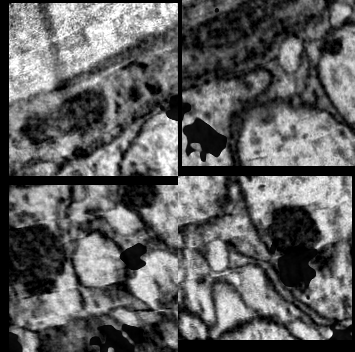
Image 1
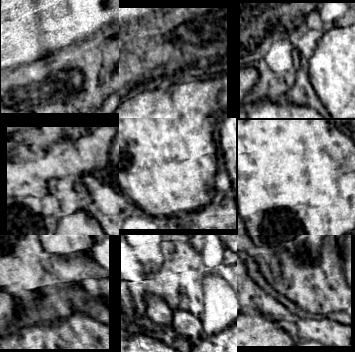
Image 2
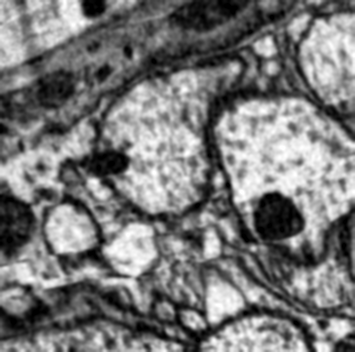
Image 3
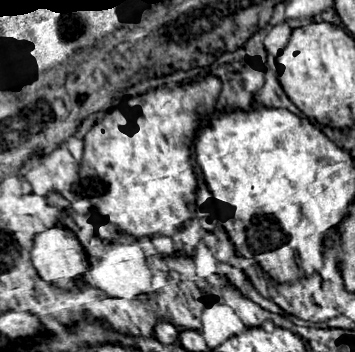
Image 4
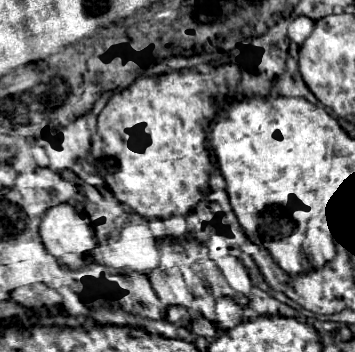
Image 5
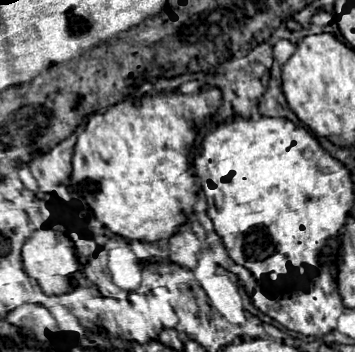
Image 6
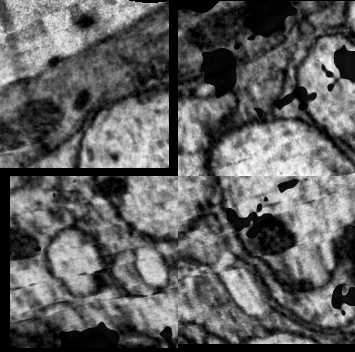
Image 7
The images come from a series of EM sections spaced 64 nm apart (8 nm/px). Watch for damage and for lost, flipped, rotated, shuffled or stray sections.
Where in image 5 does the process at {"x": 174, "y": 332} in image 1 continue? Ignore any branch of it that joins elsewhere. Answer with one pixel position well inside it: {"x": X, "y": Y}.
{"x": 178, "y": 316}

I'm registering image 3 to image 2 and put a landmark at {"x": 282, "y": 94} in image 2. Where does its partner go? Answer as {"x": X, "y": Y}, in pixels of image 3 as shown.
{"x": 270, "y": 81}

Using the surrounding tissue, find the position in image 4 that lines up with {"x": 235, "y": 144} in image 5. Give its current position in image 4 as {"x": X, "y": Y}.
{"x": 219, "y": 160}

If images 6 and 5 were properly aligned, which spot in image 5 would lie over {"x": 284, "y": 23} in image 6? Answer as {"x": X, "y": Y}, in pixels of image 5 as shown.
{"x": 303, "y": 4}

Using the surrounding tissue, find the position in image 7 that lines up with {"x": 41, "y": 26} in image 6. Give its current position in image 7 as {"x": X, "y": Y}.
{"x": 46, "y": 22}

